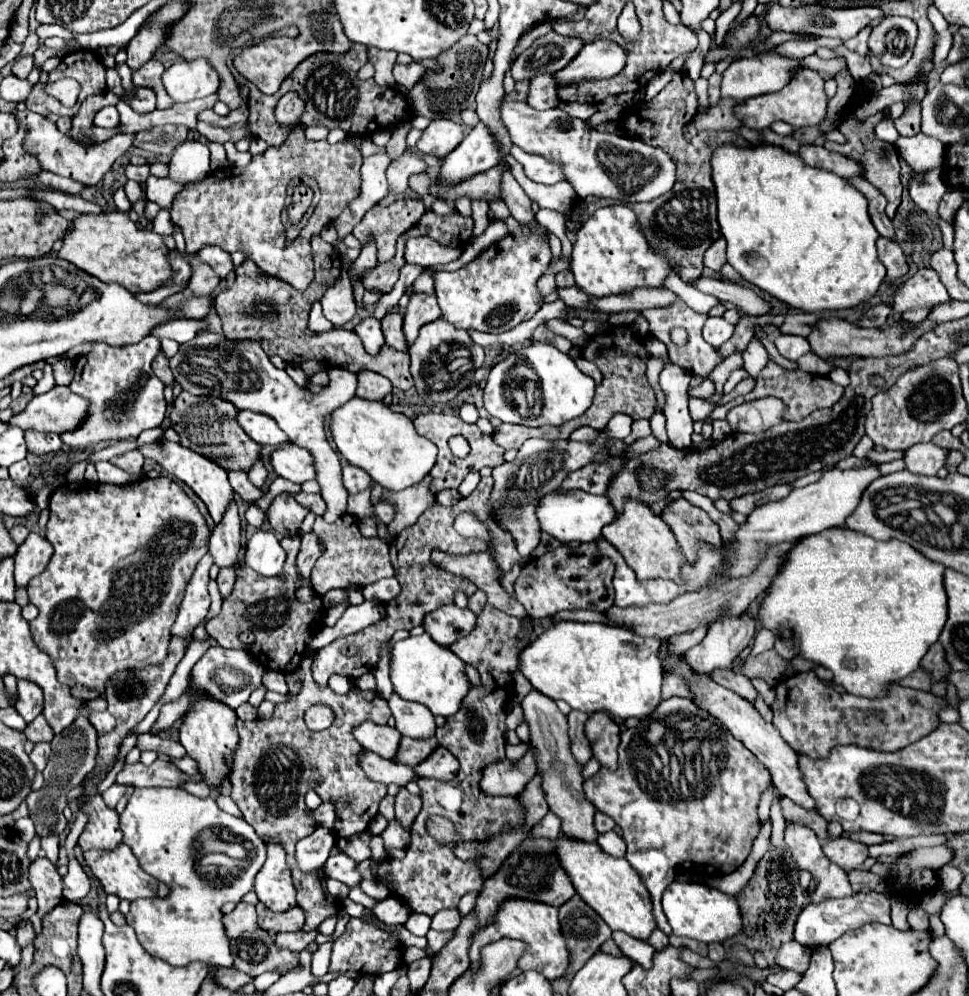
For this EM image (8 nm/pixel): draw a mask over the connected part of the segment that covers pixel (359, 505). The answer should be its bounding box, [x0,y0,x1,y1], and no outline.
[347,481,379,522]

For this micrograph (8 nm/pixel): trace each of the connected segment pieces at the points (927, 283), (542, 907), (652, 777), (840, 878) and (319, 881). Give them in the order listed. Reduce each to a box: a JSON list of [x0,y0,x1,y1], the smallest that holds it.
[[893,268,951,316],[469,898,569,980],[583,698,769,936],[785,824,853,902],[231,668,391,930]]

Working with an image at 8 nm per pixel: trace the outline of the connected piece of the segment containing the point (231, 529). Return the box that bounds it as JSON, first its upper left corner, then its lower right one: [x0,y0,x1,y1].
[209,502,241,568]

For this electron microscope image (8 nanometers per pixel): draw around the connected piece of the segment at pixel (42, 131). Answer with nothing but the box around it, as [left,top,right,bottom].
[17,110,133,186]

